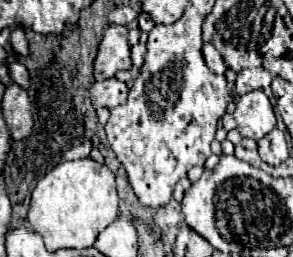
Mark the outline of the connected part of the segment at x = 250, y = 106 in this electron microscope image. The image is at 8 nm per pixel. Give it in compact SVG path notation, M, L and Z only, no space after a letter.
M251 91L237 97L233 117L237 121L237 131L255 141L275 127L273 105L263 91Z

